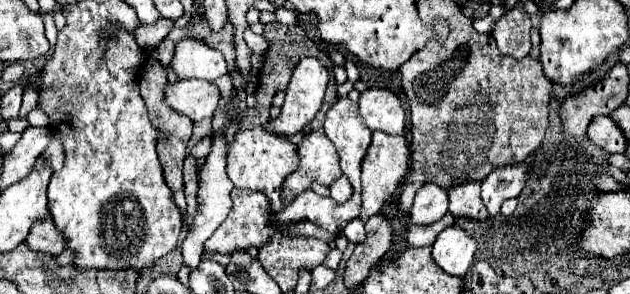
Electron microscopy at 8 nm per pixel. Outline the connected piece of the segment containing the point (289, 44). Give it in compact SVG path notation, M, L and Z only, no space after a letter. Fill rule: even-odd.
M269 23L265 24L265 33L263 37L269 41L269 49L265 53L265 61L263 61L263 69L259 71L259 89L257 89L257 109L255 111L249 111L245 115L245 111L241 113L243 117L243 127L255 127L255 125L265 125L267 123L267 117L269 117L269 107L271 107L271 99L277 91L287 91L287 85L289 85L289 79L291 79L291 73L293 69L297 67L297 63L303 59L303 57L317 57L319 61L323 61L323 65L327 67L329 71L329 85L327 85L327 95L325 95L325 101L323 101L323 107L321 107L321 113L307 125L309 131L313 131L315 127L323 127L323 119L325 119L325 111L339 99L337 97L337 83L335 83L335 75L333 75L333 61L331 57L321 51L309 37L307 33L299 27L299 25L281 25L281 23Z

